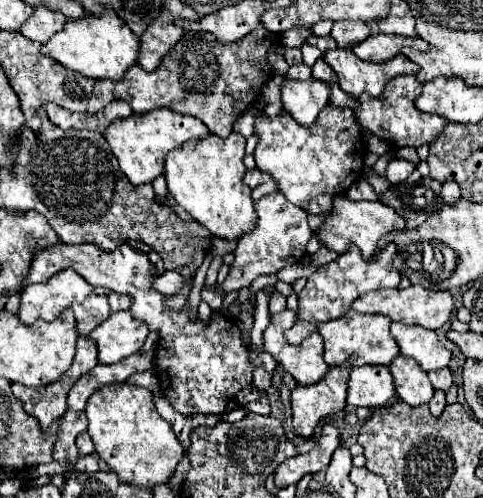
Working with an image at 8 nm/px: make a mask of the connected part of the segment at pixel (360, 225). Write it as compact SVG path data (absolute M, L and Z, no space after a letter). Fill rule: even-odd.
M335 196L331 216L327 216L325 224L319 228L319 240L339 254L343 254L345 250L349 250L351 244L355 244L361 250L363 258L371 258L377 240L393 230L405 230L405 220L383 202L351 202L347 196Z

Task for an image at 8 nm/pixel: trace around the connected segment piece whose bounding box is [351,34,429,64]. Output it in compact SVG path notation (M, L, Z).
M375 34L375 36L369 36L367 40L363 40L361 44L353 46L351 52L355 52L361 60L365 62L387 62L391 58L395 58L403 48L405 44L417 48L417 50L429 50L427 42L421 40L421 38L413 38L413 40L407 40L403 36L395 36L395 34Z

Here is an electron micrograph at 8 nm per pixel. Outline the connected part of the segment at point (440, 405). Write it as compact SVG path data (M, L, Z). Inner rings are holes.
M437 390L435 396L433 396L431 402L429 402L429 410L431 410L433 416L441 416L443 408L445 408L445 392L439 392L439 390Z

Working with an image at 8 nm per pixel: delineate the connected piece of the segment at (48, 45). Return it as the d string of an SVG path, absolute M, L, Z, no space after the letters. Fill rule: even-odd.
M107 8L99 16L89 14L83 20L67 20L63 30L43 44L43 54L61 62L69 70L81 72L83 76L117 82L131 66L137 64L139 38L127 30L127 24L113 10Z

